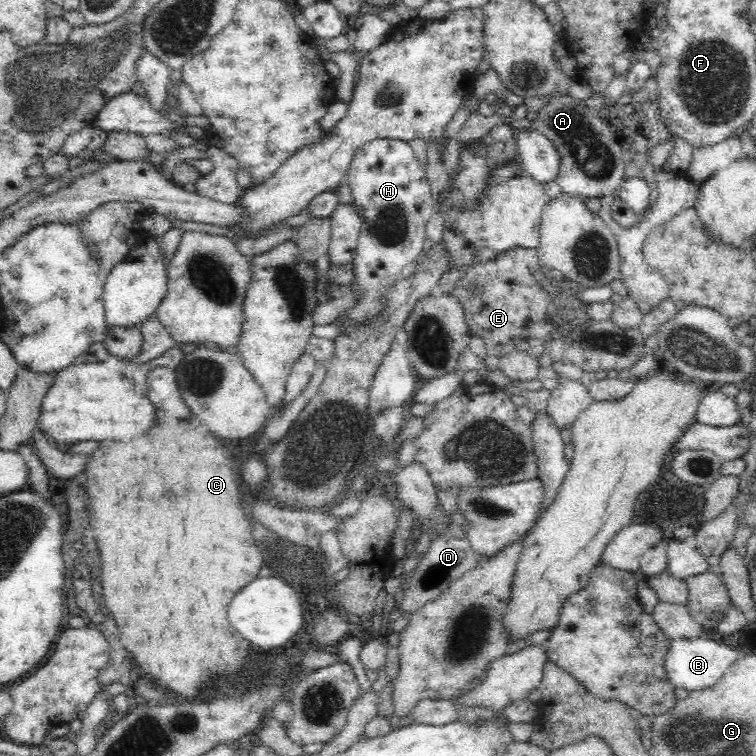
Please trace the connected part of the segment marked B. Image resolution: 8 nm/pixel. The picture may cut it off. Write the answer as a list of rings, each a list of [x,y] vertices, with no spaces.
[[[698,636],[698,638],[674,638],[670,640],[668,652],[664,654],[664,670],[668,681],[674,688],[685,688],[687,691],[700,690],[716,684],[734,660],[742,653],[723,642]]]

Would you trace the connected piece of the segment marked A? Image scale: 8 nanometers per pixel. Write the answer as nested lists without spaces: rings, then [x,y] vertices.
[[[566,93],[544,102],[536,118],[527,118],[527,107],[524,104],[516,106],[510,113],[510,118],[528,119],[533,130],[541,132],[554,144],[560,157],[558,174],[554,180],[563,192],[583,198],[601,198],[618,190],[623,183],[626,163],[615,134],[600,113],[601,111],[588,107],[586,100]]]

